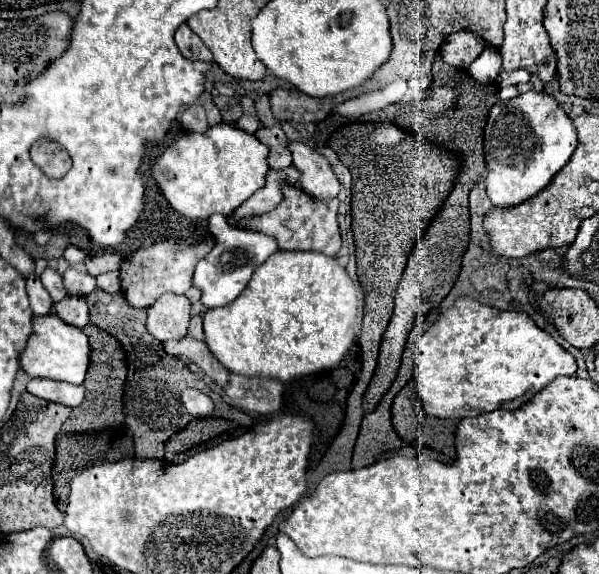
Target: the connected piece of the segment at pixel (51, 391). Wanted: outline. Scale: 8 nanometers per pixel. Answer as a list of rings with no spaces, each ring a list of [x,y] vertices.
[[[30,379],[28,381],[28,391],[40,399],[62,403],[68,407],[78,407],[84,399],[84,387],[82,385],[72,385],[72,383],[62,383],[54,379]]]

